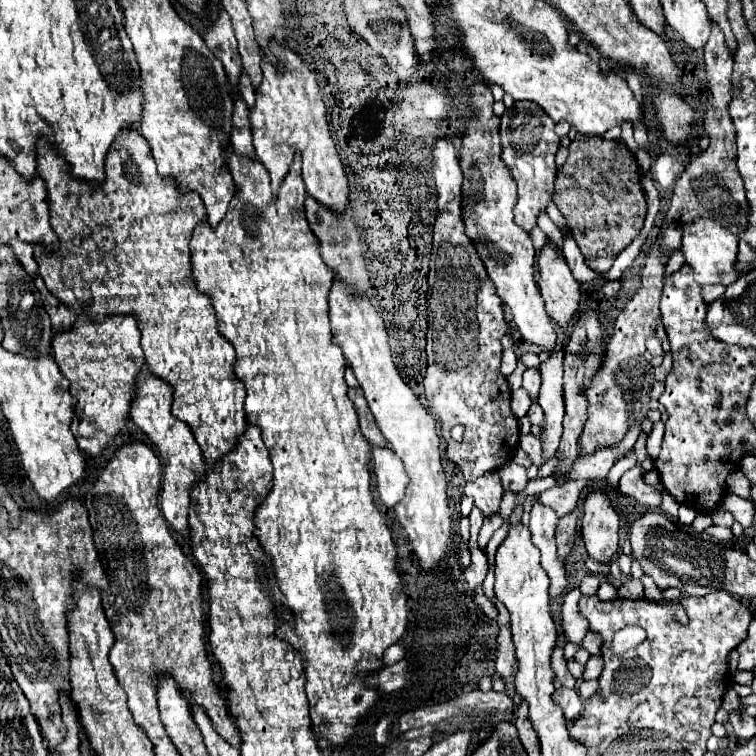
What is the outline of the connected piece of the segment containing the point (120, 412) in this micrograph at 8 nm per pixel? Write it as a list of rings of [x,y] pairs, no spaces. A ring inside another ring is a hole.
[[[78,314],[70,332],[54,336],[52,350],[60,372],[70,382],[72,396],[78,400],[76,418],[72,422],[78,448],[92,458],[102,456],[114,436],[126,432],[136,378],[146,364],[136,320],[130,316],[112,316],[104,322],[94,322],[88,314]]]

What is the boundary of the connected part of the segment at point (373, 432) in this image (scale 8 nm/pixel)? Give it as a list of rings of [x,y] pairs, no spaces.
[[[350,388],[348,396],[354,400],[354,406],[358,410],[358,416],[360,416],[360,430],[364,434],[364,438],[372,444],[372,446],[384,446],[386,440],[382,438],[382,434],[378,432],[376,424],[374,424],[374,418],[370,414],[370,408],[368,408],[368,402],[364,400],[364,394],[360,388]]]

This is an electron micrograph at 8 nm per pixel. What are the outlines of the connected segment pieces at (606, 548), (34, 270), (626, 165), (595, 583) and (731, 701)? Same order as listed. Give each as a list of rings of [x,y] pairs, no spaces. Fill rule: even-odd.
[[[594,490],[586,496],[582,516],[582,538],[592,560],[610,564],[618,550],[620,518],[610,506],[610,496]]]
[[[12,240],[10,246],[12,246],[12,250],[14,250],[18,262],[24,266],[24,270],[26,270],[32,278],[36,278],[36,276],[38,276],[38,264],[36,264],[36,260],[34,260],[32,246],[30,246],[30,244],[24,244],[24,242],[20,242],[20,240]]]
[[[576,138],[568,150],[568,164],[556,178],[554,204],[568,220],[572,238],[584,254],[586,264],[602,274],[612,268],[616,256],[642,230],[646,216],[646,198],[640,184],[642,172],[634,154],[622,142],[606,142],[604,138]],[[576,174],[580,174],[586,184],[578,184]],[[586,186],[592,186],[596,192],[588,190]]]
[[[586,574],[580,582],[580,592],[582,596],[594,596],[596,590],[600,586],[600,576],[592,576],[592,574]]]
[[[728,688],[728,692],[724,694],[724,700],[722,700],[722,708],[732,712],[732,710],[738,710],[740,708],[740,696],[736,696],[736,692],[732,688]]]

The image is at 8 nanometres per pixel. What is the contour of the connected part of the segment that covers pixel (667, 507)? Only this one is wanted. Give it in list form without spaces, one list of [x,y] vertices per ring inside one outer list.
[[[664,496],[662,498],[662,504],[660,504],[660,508],[662,508],[662,512],[666,514],[666,516],[670,516],[670,518],[678,518],[678,502],[672,498],[672,496]]]

